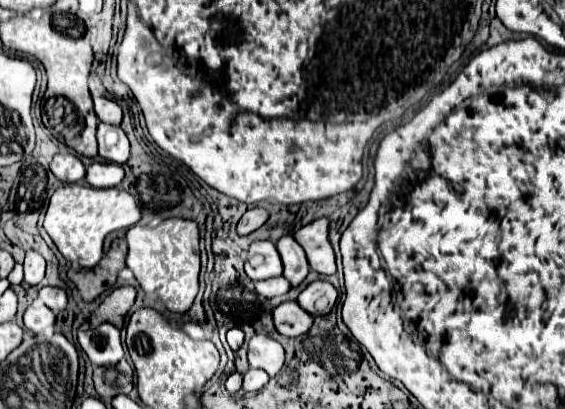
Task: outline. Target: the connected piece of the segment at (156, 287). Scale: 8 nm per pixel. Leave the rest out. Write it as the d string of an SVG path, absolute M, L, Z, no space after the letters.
M168 218L158 226L132 226L126 234L128 256L126 266L134 272L140 288L150 294L156 292L158 298L170 312L190 310L198 292L198 272L200 272L200 248L198 248L198 224L184 218Z

